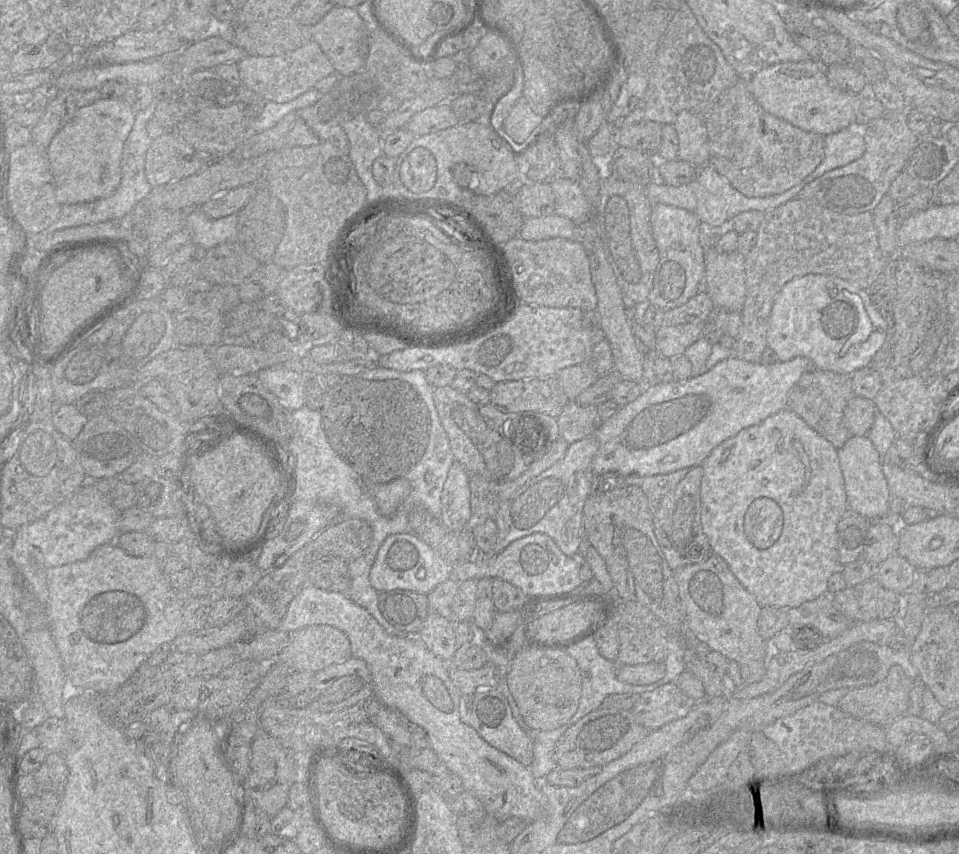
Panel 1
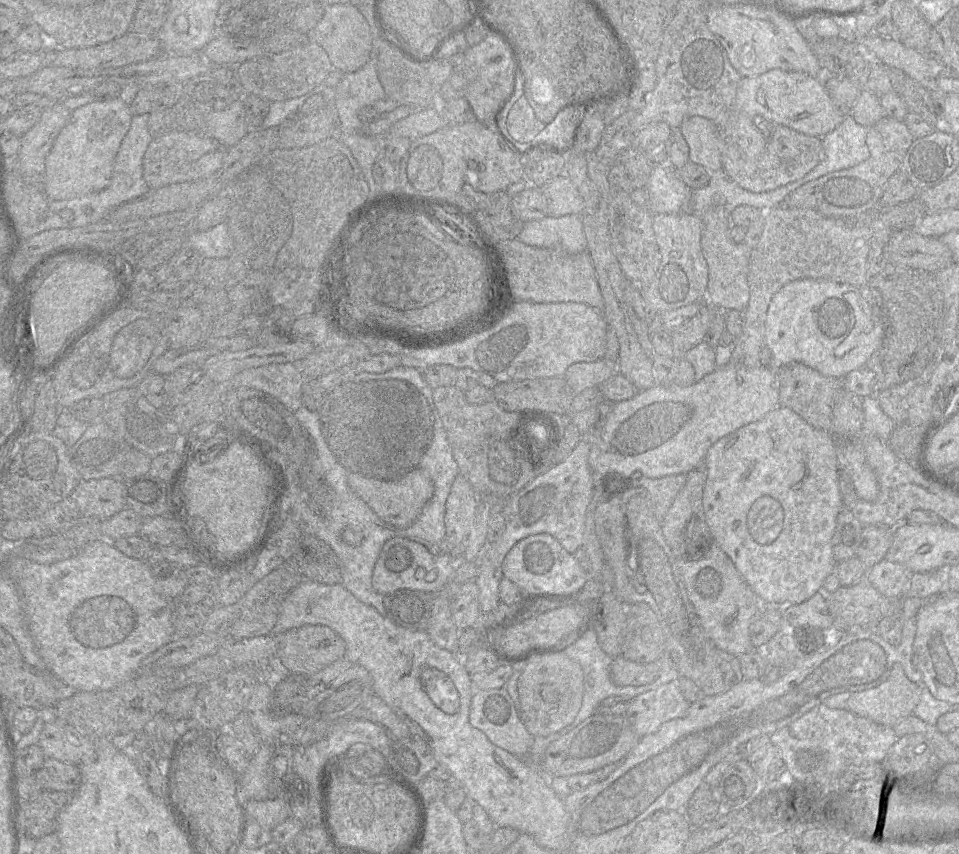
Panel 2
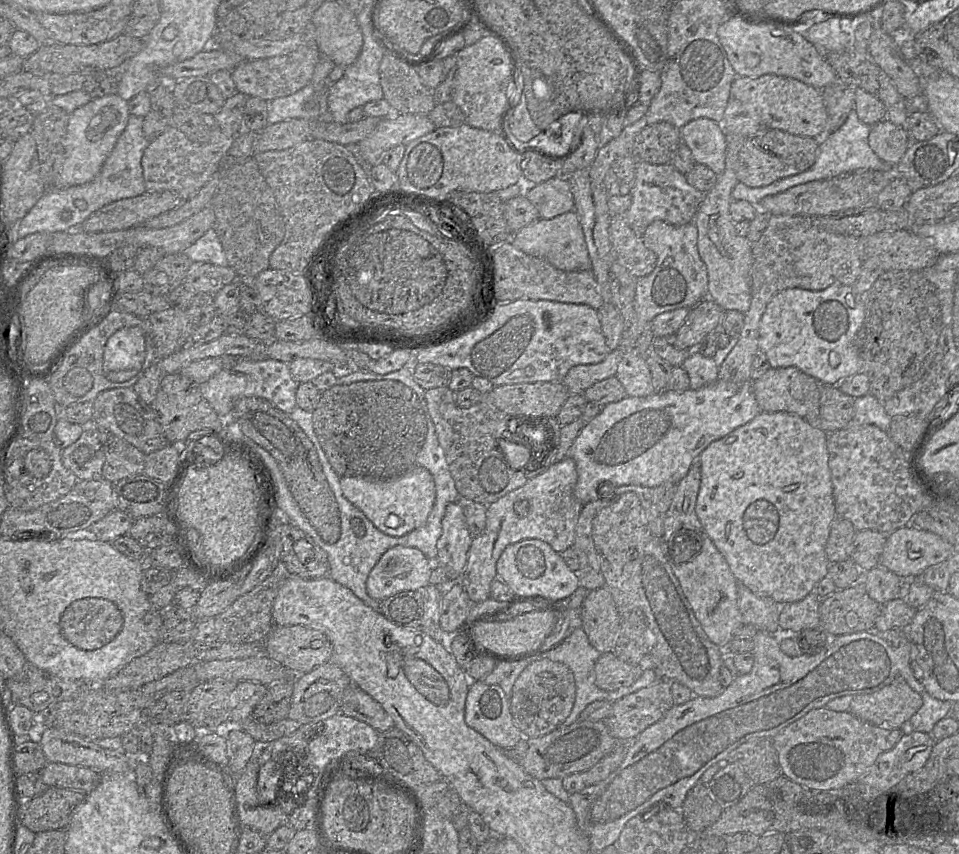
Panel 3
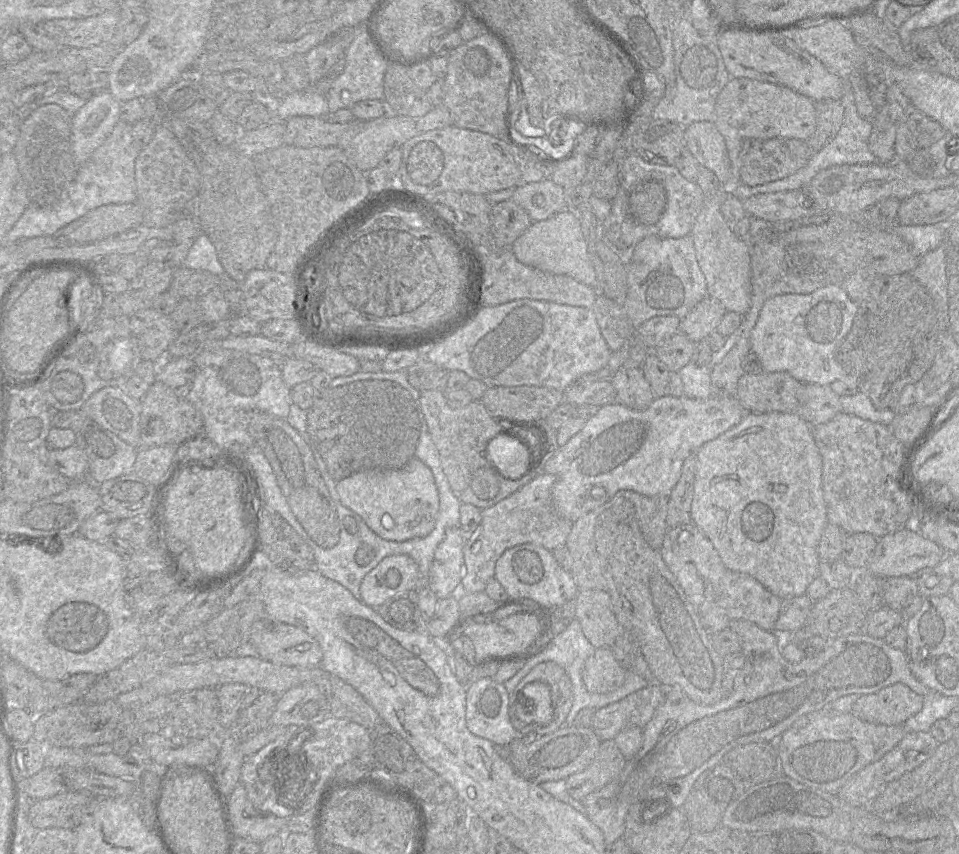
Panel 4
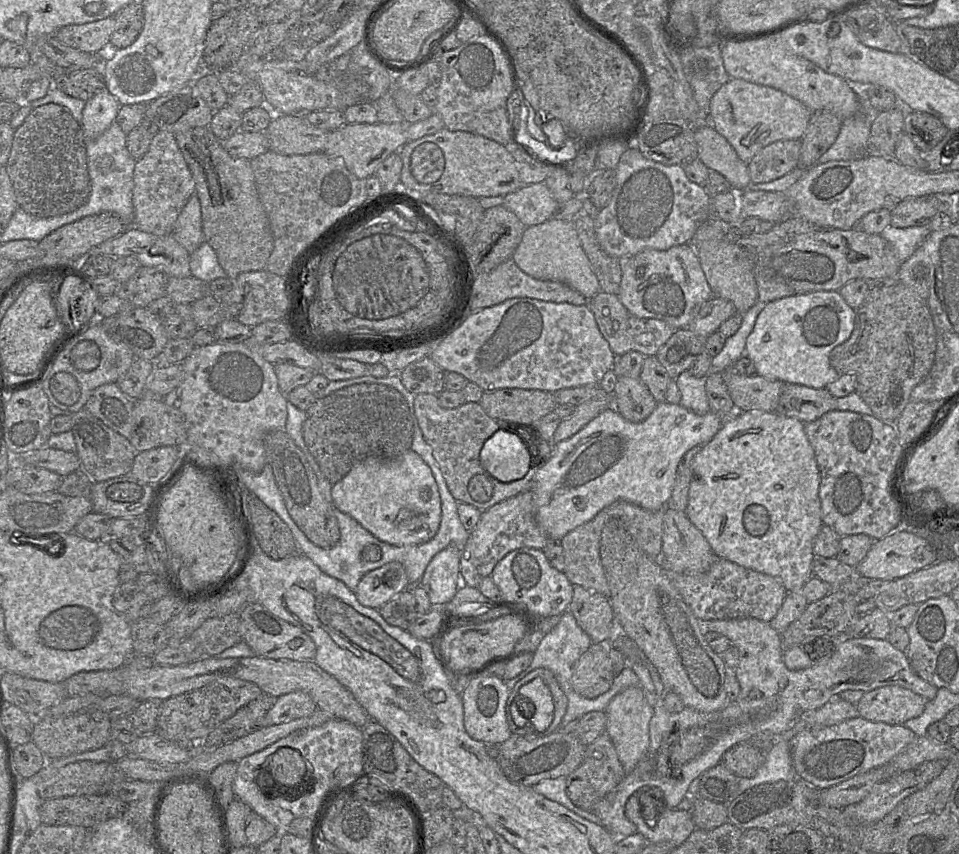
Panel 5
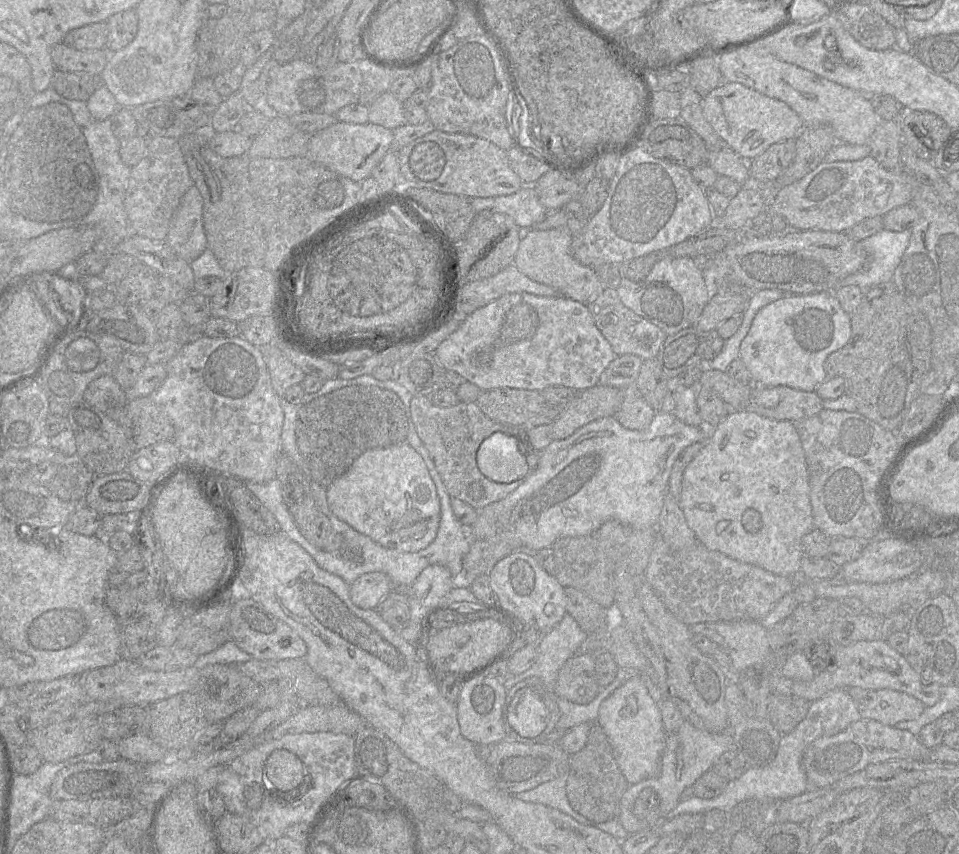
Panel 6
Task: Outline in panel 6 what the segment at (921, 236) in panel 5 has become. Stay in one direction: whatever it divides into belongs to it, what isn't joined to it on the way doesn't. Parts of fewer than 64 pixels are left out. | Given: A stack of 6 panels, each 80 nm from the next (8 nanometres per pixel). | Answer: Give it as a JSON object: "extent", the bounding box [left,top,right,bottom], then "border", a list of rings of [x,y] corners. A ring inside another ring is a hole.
{"extent":[837,229,911,290],"border":[[[882,229],[875,235],[858,242],[867,256],[866,265],[842,280],[837,288],[856,285],[863,290],[890,282],[909,245],[911,229],[893,232]]]}

